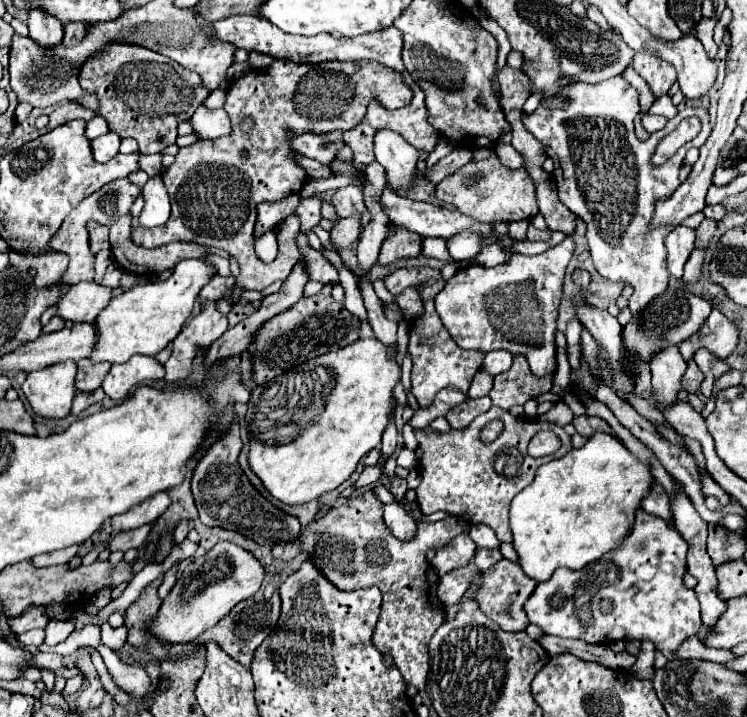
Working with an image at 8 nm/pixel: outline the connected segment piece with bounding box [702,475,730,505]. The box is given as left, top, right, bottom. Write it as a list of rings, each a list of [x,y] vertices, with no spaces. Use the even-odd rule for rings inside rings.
[[[702,475],[702,481],[704,481],[702,491],[704,491],[706,495],[714,495],[722,505],[728,505],[728,503],[730,503],[728,495],[722,491],[722,487],[718,487],[718,483],[714,483],[714,479],[710,479],[708,475]]]

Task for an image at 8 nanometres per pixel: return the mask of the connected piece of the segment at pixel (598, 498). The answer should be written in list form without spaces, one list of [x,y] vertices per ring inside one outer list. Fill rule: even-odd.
[[[594,433],[580,449],[540,465],[534,481],[510,505],[512,545],[524,573],[542,583],[554,569],[582,569],[616,549],[632,529],[634,511],[652,483],[650,467],[642,465],[616,437]]]

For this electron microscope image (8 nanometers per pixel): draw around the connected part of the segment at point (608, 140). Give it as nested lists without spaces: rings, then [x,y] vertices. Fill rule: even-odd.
[[[612,77],[596,85],[574,83],[562,93],[568,97],[568,103],[562,109],[550,111],[540,107],[532,115],[522,117],[522,121],[536,139],[546,139],[544,149],[554,161],[552,179],[558,189],[558,197],[586,223],[586,241],[596,271],[602,277],[608,273],[610,281],[626,281],[634,287],[628,307],[638,317],[654,297],[666,291],[670,277],[666,271],[664,237],[672,231],[672,227],[650,229],[654,203],[658,199],[668,199],[678,189],[678,171],[686,149],[690,145],[706,143],[710,135],[708,109],[680,109],[662,131],[656,131],[650,139],[640,141],[634,133],[634,119],[640,111],[638,91],[622,77]],[[686,117],[700,119],[700,133],[694,141],[680,147],[668,161],[654,167],[652,153],[656,145]]]

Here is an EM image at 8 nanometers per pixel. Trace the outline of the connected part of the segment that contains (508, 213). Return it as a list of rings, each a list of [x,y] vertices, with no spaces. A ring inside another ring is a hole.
[[[496,155],[482,159],[482,161],[470,161],[448,179],[442,179],[436,185],[436,197],[444,203],[452,203],[462,215],[468,215],[478,221],[520,221],[530,219],[538,213],[536,203],[536,189],[534,183],[530,183],[530,175],[526,175],[524,169],[508,169],[504,167]],[[474,173],[482,173],[482,179],[474,187],[464,187],[462,179]]]

